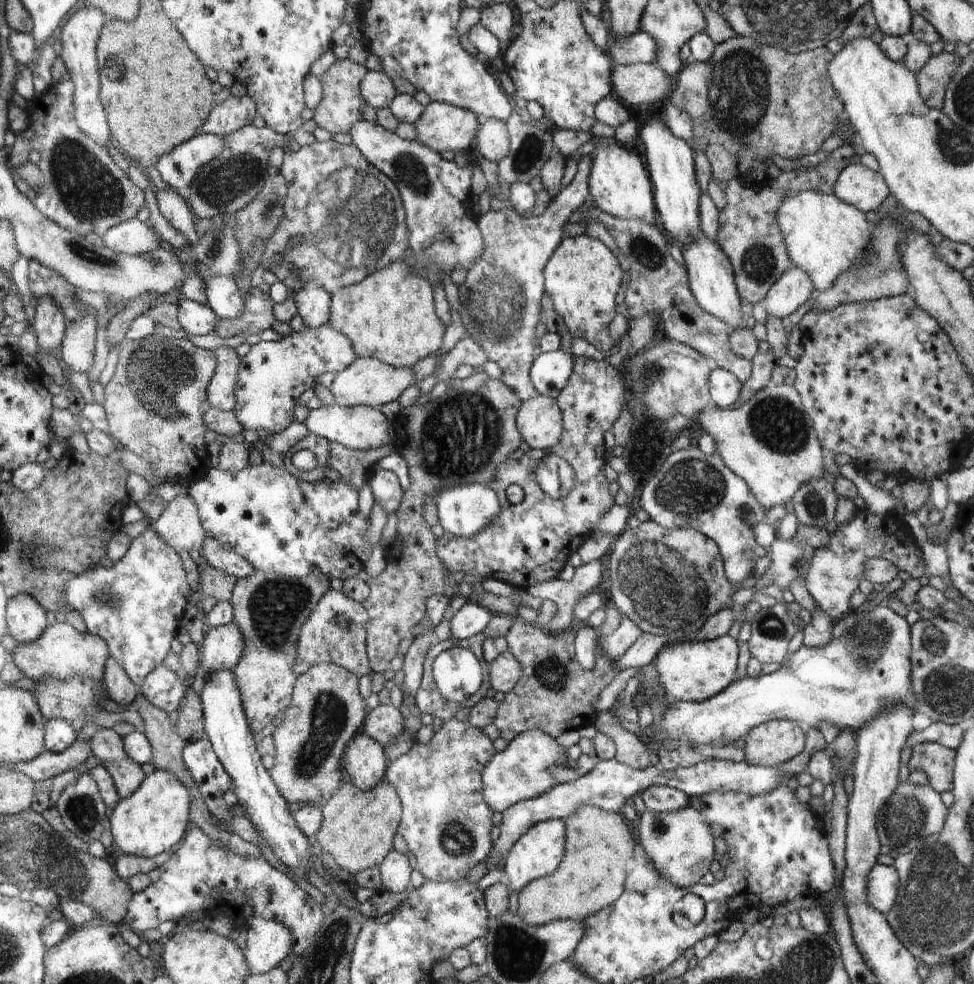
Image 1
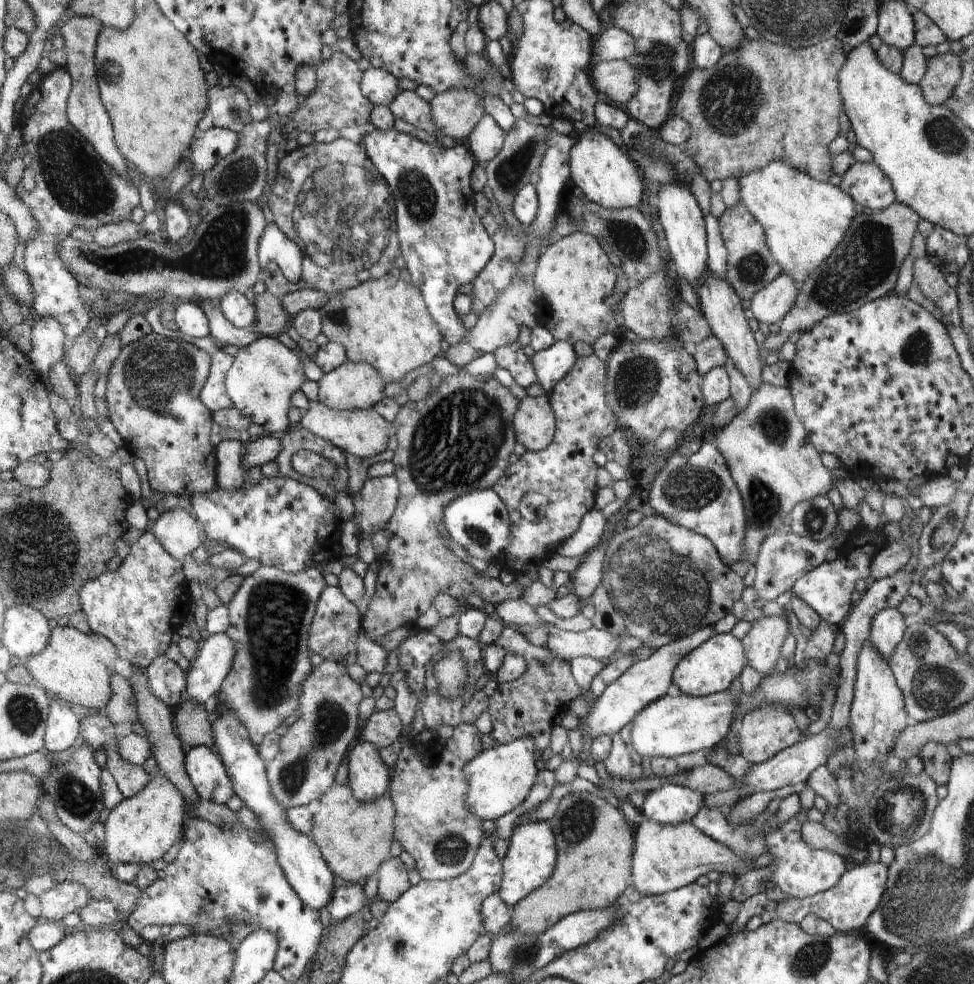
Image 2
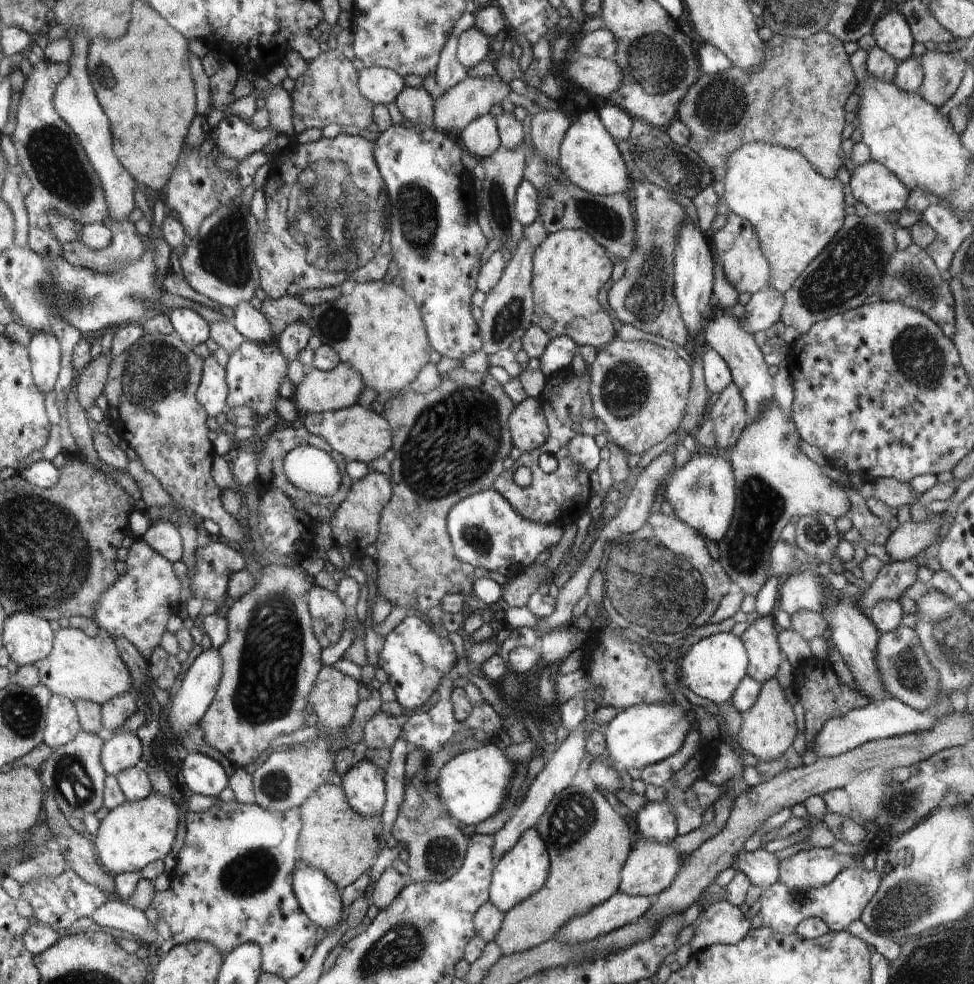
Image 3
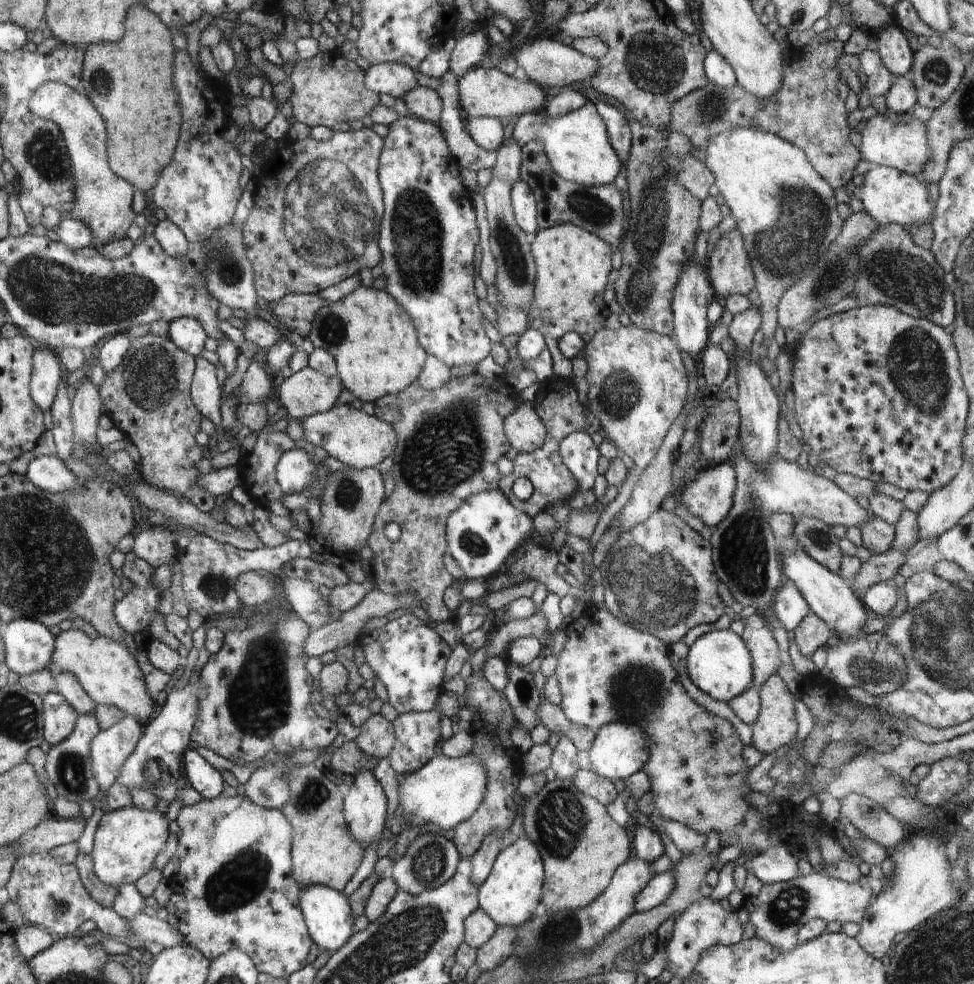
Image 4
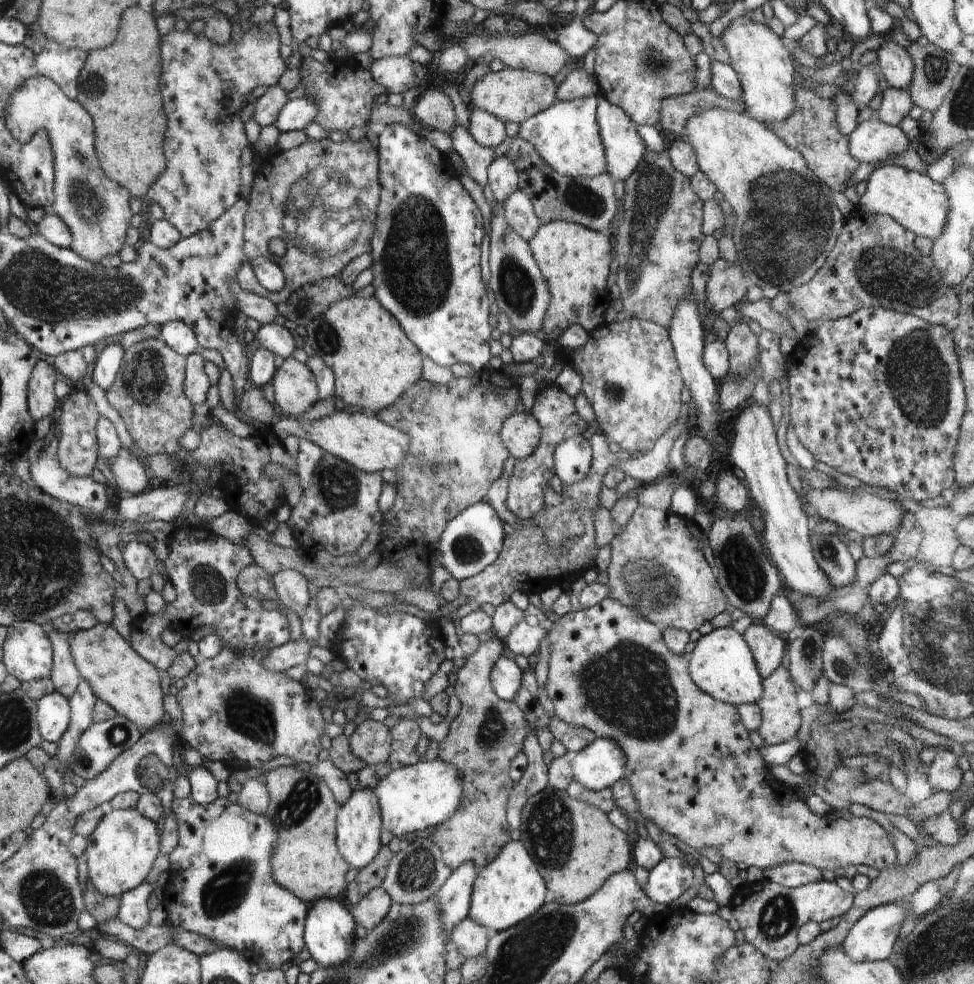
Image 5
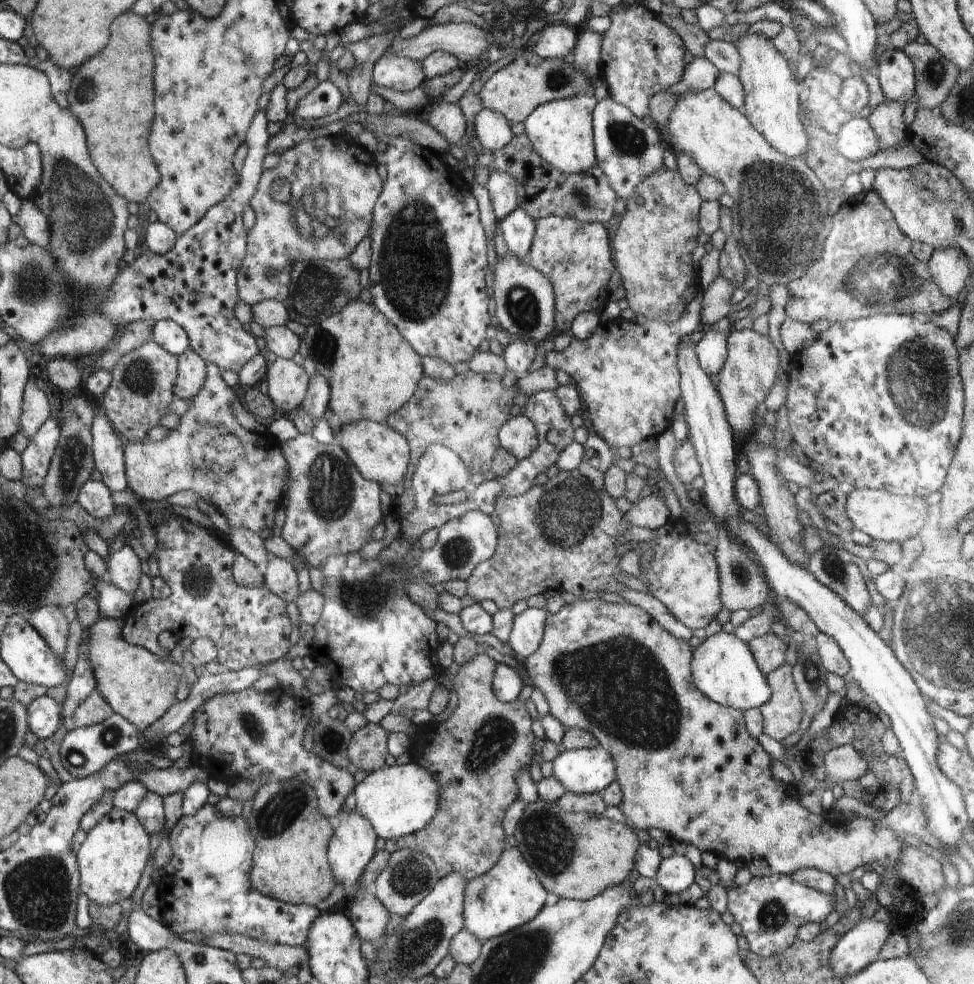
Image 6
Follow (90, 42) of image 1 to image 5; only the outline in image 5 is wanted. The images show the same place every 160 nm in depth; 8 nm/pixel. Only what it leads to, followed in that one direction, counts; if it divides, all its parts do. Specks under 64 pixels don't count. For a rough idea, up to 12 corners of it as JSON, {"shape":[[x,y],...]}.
{"shape":[[29,78],[5,120],[49,134],[54,204],[74,249],[119,254],[130,193],[98,164],[94,124],[53,80]]}

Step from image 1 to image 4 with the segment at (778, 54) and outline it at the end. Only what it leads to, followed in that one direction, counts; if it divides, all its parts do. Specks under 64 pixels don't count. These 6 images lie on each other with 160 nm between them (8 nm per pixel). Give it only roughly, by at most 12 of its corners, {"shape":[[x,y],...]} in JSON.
{"shape":[[780,28],[782,88],[716,84],[672,107],[706,160],[710,138],[757,128],[805,153],[832,189],[860,171],[836,67],[843,43]]}

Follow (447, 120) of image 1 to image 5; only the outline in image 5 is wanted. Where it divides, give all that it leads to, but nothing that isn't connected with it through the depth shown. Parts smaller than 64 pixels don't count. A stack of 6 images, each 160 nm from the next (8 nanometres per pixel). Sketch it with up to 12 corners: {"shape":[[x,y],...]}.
{"shape":[[504,67],[478,79],[471,107],[524,122],[557,100],[548,75]]}

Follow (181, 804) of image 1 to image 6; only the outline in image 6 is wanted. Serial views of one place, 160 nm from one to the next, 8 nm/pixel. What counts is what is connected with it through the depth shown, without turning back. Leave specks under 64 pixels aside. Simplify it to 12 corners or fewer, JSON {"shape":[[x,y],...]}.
{"shape":[[113,807],[78,850],[90,902],[130,900],[150,858],[136,813]]}

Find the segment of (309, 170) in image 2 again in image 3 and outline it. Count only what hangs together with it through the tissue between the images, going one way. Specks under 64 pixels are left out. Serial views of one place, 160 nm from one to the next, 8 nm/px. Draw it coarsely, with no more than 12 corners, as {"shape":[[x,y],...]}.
{"shape":[[377,145],[275,154],[258,223],[278,299],[378,281],[394,259]]}

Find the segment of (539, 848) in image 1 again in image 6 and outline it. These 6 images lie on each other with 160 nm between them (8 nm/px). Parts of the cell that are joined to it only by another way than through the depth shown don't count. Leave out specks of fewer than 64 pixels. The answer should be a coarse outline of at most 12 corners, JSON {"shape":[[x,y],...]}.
{"shape":[[518,847],[465,888],[481,942],[532,922],[546,889]]}

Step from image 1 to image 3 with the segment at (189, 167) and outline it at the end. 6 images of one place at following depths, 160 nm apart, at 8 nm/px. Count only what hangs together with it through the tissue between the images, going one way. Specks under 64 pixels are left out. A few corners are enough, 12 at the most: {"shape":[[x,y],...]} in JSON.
{"shape":[[228,114],[209,136],[225,158],[247,160],[275,140]]}

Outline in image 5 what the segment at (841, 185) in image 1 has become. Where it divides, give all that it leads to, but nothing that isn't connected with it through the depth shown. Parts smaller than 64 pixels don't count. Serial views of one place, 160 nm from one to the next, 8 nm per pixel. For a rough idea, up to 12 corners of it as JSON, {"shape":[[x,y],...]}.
{"shape":[[877,165],[858,206],[936,240],[949,215],[944,185]]}

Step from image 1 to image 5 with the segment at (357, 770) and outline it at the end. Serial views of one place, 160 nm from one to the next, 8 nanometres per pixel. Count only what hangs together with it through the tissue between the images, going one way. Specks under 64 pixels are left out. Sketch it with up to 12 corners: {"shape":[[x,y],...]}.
{"shape":[[353,790],[337,812],[337,847],[358,870],[380,854],[381,804]]}

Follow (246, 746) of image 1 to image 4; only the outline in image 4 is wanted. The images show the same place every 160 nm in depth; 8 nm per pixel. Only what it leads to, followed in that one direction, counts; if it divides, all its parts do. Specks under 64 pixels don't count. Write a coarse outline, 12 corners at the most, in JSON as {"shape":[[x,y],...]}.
{"shape":[[302,888],[301,910],[322,952],[352,938],[352,912],[336,889]]}

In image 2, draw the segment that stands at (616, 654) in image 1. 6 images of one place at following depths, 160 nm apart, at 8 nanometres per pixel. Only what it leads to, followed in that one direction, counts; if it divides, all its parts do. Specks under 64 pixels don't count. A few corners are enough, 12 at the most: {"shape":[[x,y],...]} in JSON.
{"shape":[[549,624],[548,645],[568,662],[610,660],[644,644],[627,630],[566,632]]}

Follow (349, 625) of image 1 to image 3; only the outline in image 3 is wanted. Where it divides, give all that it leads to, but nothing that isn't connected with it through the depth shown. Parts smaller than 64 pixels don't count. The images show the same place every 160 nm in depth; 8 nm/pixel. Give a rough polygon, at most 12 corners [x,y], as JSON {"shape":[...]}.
{"shape":[[315,584],[306,600],[322,648],[340,640],[348,618],[335,592]]}

